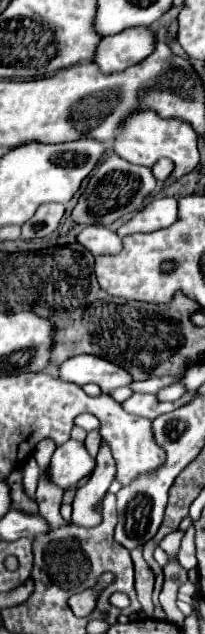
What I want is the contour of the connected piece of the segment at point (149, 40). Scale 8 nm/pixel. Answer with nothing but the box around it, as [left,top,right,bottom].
[94,27,156,73]

